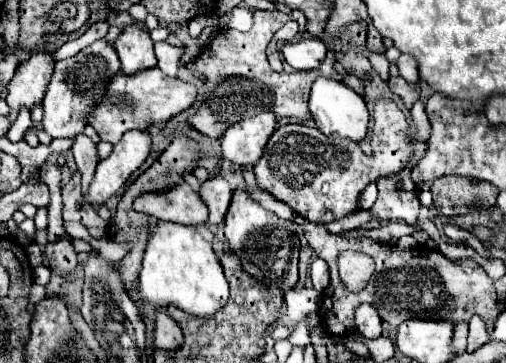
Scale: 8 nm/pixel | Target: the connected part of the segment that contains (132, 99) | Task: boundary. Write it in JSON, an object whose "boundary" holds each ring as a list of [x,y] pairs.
{"boundary":[[[157,66],[147,68],[145,72],[137,72],[133,76],[125,76],[123,72],[117,72],[117,76],[113,76],[113,80],[109,82],[109,92],[105,94],[105,100],[97,104],[97,112],[89,116],[87,124],[95,128],[95,132],[101,136],[103,142],[117,144],[127,130],[133,128],[145,130],[153,124],[167,122],[175,114],[189,108],[195,102],[195,96],[197,90],[193,84],[165,76]]]}

